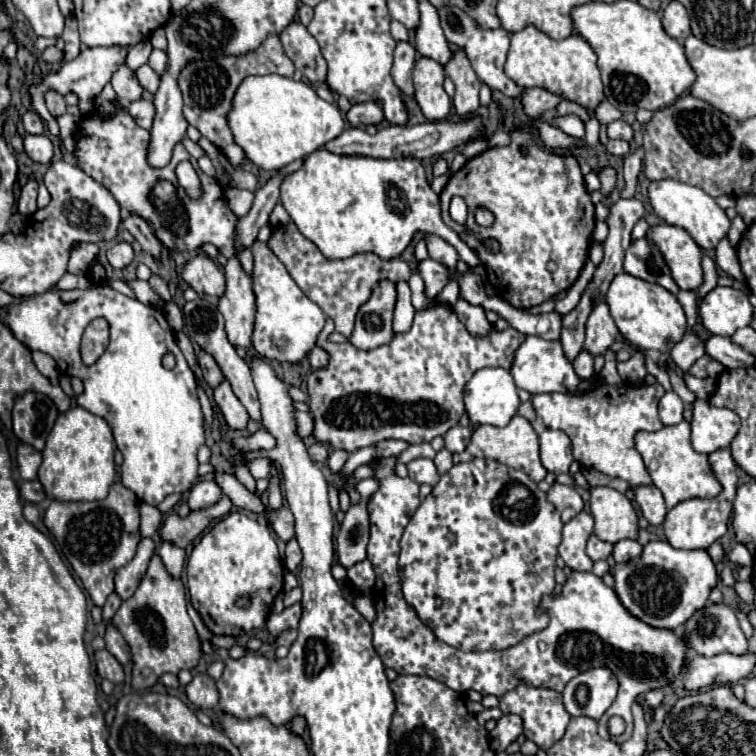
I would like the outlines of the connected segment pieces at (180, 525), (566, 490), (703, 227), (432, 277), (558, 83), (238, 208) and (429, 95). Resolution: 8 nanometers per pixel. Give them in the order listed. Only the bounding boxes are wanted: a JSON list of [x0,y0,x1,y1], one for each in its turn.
[[160,496,232,548],[548,484,582,522],[648,178,730,250],[418,258,448,298],[506,26,604,108],[226,188,254,216],[414,58,450,120]]

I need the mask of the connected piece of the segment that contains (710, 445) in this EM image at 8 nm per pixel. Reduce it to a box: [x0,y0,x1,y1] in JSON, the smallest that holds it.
[690,400,740,454]

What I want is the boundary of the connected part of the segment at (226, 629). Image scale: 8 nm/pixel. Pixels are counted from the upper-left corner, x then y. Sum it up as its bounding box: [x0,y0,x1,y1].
[186,512,282,636]

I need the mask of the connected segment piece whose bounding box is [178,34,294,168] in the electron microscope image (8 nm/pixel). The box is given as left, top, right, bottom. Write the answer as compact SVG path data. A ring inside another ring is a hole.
M278 34L268 36L260 44L260 48L252 54L220 56L216 60L190 60L178 76L178 86L184 96L184 118L188 120L190 126L198 128L204 138L216 144L216 148L230 160L234 168L240 168L246 162L244 150L232 140L232 132L228 128L228 112L232 110L236 88L248 76L266 76L266 74L284 74L286 78L292 78L294 74L294 64L290 62L288 56L284 56L284 48L280 44Z

